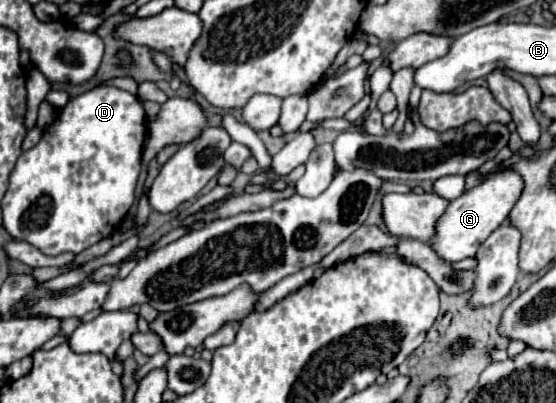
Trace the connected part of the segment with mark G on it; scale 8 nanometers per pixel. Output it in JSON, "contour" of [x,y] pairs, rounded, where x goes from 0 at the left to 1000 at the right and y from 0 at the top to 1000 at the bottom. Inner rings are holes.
{"contour":[[[912,414],[894,429],[883,429],[872,449],[865,449],[851,469],[840,469],[829,489],[822,489],[808,509],[804,529],[790,543],[786,588],[775,598],[782,628],[808,653],[851,638],[862,608],[915,538],[923,509],[930,504],[930,489],[937,489],[941,459],[944,454],[937,449],[937,434],[923,414]]]}

